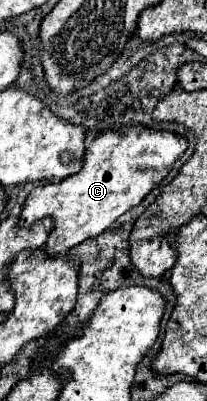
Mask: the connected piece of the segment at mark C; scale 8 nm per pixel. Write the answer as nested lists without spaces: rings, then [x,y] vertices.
[[[123,125],[117,131],[115,129],[103,131],[101,137],[93,139],[93,143],[87,147],[85,165],[79,173],[75,173],[67,179],[61,179],[59,183],[47,183],[47,185],[41,185],[31,191],[31,195],[27,197],[27,201],[23,205],[19,225],[29,227],[35,221],[51,215],[55,227],[47,239],[49,243],[45,245],[45,251],[51,257],[63,257],[69,249],[83,243],[85,239],[101,235],[123,213],[127,213],[129,209],[139,205],[151,193],[151,189],[155,189],[169,175],[173,163],[179,159],[179,155],[185,153],[185,149],[187,149],[187,139],[173,131],[161,131],[161,129],[151,129],[151,127],[143,127],[143,125]]]

